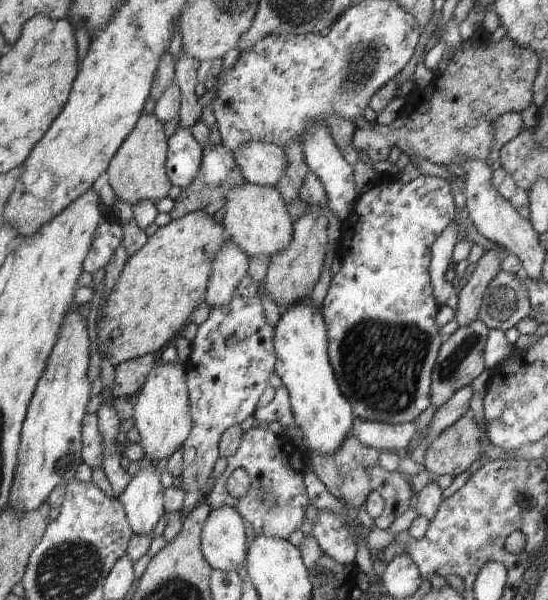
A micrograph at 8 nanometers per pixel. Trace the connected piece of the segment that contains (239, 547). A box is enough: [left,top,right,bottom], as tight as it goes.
[201,506,247,572]

